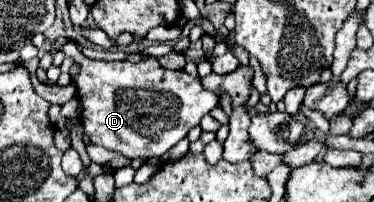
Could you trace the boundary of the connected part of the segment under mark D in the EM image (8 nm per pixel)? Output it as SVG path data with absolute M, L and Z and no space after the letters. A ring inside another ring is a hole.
M73 43L66 44L62 52L72 57L79 65L77 77L71 81L77 85L77 95L81 99L81 123L85 127L85 135L91 139L93 145L101 145L111 151L119 151L127 159L153 159L167 153L177 141L187 137L189 129L199 125L201 117L209 113L217 103L219 97L207 89L203 89L197 77L191 77L187 71L167 71L163 69L155 57L149 57L141 63L127 63L127 61L91 61L81 53Z

